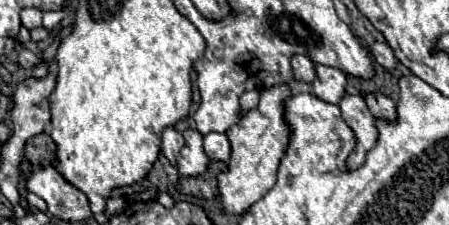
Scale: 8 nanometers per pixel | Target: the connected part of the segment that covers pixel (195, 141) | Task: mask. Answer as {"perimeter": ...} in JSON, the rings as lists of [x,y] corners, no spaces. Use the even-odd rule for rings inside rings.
{"perimeter":[[[184,130],[184,148],[176,160],[176,170],[180,176],[198,176],[206,170],[208,156],[202,150],[202,134],[198,130]]]}

